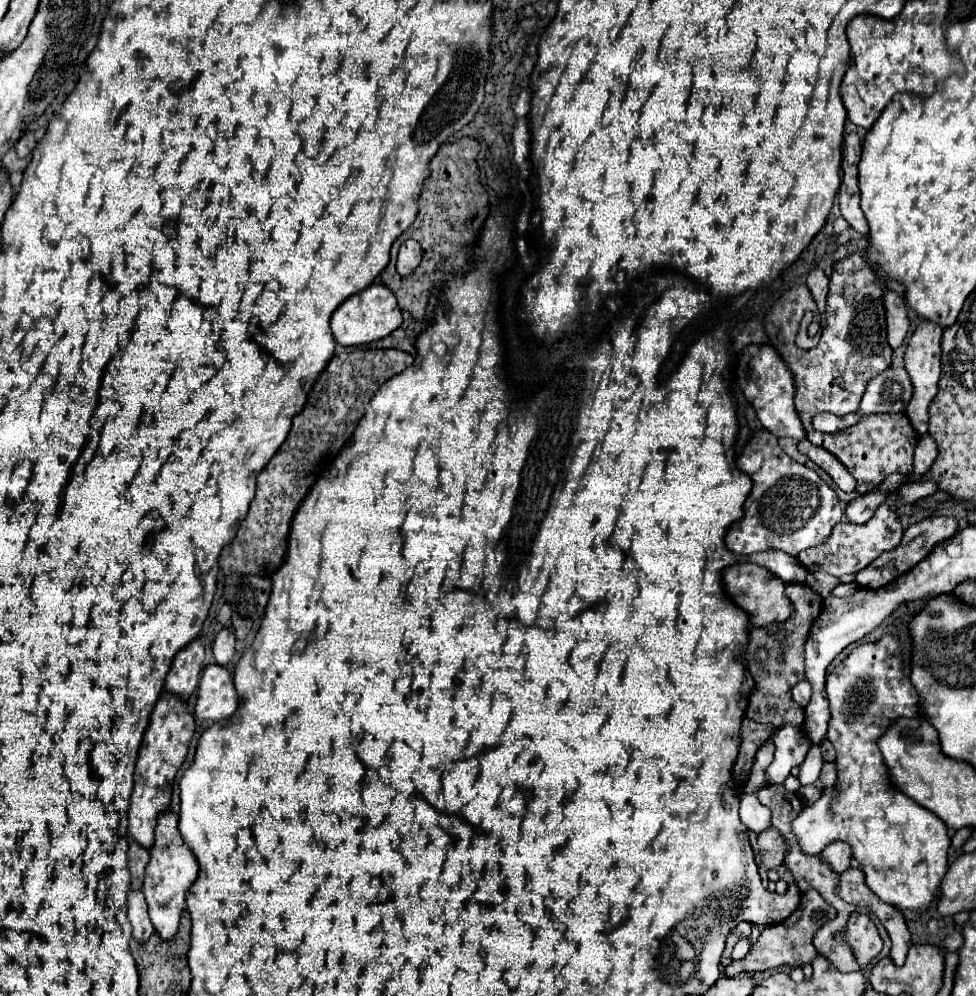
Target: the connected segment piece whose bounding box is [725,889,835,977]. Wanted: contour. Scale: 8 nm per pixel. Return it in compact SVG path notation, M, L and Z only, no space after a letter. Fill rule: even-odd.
M809 889L801 895L801 905L799 909L789 917L785 919L783 923L777 923L777 925L769 925L759 941L755 943L753 947L753 953L749 953L745 959L741 961L733 961L729 967L725 967L725 975L729 977L735 977L737 973L741 971L767 971L767 969L777 969L779 965L791 965L791 967L803 967L805 963L811 963L817 955L815 947L813 947L813 935L817 933L817 929L823 927L823 923L827 919L831 919L835 915L835 909L825 903L825 899L819 895L819 891L815 889Z

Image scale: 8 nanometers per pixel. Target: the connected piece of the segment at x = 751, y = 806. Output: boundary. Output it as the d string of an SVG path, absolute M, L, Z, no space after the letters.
M745 795L741 799L741 807L739 807L739 815L741 815L741 821L743 825L759 835L763 829L769 829L771 827L771 811L765 809L755 795Z

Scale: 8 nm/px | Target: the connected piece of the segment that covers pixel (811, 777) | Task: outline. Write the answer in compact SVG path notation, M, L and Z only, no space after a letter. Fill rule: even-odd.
M813 745L813 749L809 749L803 765L801 765L801 773L799 773L799 781L801 785L811 785L817 781L819 777L819 771L821 771L821 765L823 765L823 757L821 757L821 751L819 747Z

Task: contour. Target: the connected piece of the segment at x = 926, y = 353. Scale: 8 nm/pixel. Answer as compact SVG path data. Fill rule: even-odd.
M923 321L917 325L915 333L909 339L907 351L905 351L905 369L913 381L913 401L907 405L907 417L911 425L917 429L919 435L927 435L927 425L929 425L929 403L937 395L937 383L941 375L941 335L943 327L939 327L933 321Z

